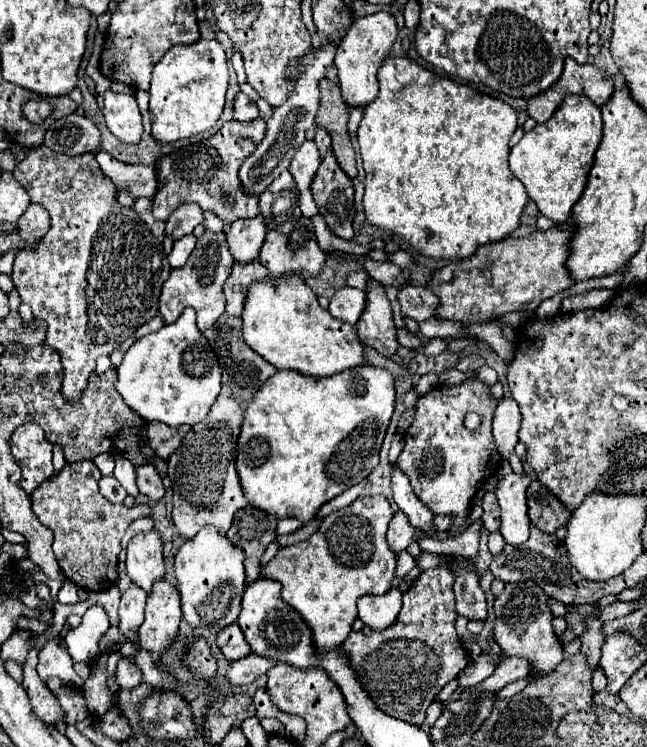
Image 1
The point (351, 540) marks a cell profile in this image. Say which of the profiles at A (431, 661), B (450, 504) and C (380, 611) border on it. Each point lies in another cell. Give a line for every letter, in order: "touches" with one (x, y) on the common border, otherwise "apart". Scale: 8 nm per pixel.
A: touches (346, 637)
B: apart
C: touches (367, 594)

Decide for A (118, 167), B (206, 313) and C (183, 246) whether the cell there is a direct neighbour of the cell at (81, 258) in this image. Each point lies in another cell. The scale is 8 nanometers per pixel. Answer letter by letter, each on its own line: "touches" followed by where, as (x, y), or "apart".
A: touches (103, 172)
B: touches (160, 291)
C: touches (169, 262)

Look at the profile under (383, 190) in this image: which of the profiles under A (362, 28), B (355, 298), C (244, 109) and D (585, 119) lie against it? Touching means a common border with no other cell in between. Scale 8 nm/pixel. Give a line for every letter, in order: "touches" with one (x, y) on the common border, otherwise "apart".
A: touches (377, 81)
B: apart
C: apart
D: touches (515, 175)

